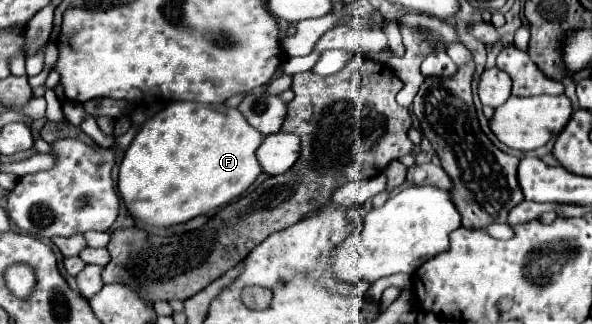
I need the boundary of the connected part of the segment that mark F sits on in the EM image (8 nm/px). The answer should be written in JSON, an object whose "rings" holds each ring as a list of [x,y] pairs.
{"rings":[[[170,101],[162,111],[150,117],[132,139],[124,153],[118,173],[118,191],[128,211],[148,225],[170,227],[194,219],[210,209],[226,205],[244,193],[262,173],[256,159],[256,149],[262,143],[262,133],[246,123],[246,117],[224,103],[206,105],[196,101]]]}

